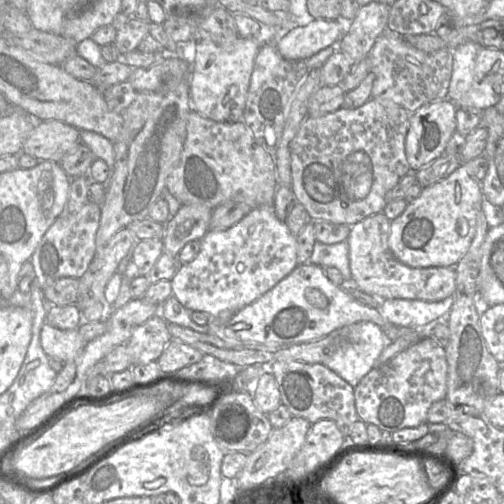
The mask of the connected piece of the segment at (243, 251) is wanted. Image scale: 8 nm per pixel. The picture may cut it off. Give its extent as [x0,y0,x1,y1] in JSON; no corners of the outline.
[171,205,297,316]

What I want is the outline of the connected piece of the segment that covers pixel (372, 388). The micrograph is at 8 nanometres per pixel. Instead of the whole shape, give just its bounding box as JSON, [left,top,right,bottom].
[354,337,448,433]

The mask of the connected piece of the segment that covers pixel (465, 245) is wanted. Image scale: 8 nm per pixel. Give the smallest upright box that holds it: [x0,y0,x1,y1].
[388,162,484,268]

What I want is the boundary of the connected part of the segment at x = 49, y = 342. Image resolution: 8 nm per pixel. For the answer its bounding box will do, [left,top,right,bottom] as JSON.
[40,323,87,363]

